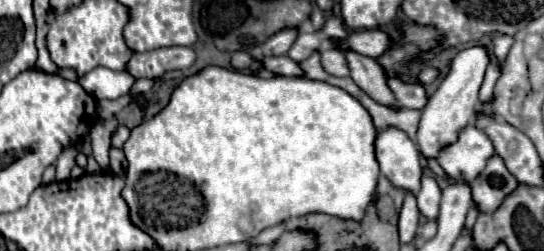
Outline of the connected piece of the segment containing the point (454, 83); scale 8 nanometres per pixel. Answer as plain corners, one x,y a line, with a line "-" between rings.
471,46
451,60
447,76
441,80
435,94
429,98
427,106
423,108
423,116
419,122
419,148
427,158
435,158
445,144
457,140
457,134
471,122
475,114
475,106
479,102
479,88
485,78
485,70
491,62
491,50
487,46

